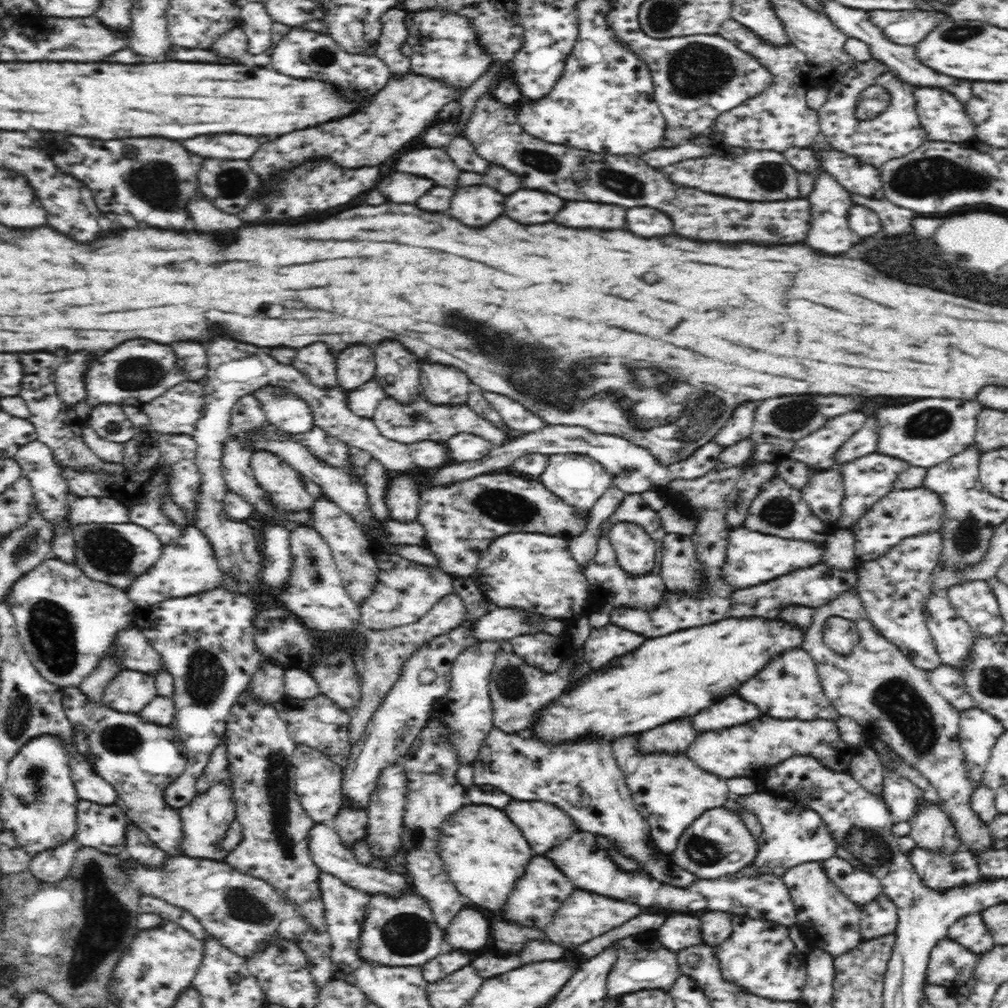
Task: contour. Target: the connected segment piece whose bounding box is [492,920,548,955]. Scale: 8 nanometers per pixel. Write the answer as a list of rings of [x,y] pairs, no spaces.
[[[494,920],[492,922],[492,934],[494,942],[500,950],[506,950],[508,954],[517,953],[522,950],[528,940],[548,940],[546,934],[538,928],[526,928],[518,926],[506,920]]]

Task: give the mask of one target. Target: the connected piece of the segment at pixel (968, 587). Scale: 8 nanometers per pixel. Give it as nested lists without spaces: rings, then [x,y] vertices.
[[[966,581],[946,588],[946,594],[950,604],[954,607],[957,615],[966,621],[973,632],[981,636],[996,636],[1003,632],[1004,619],[998,609],[996,595],[988,581]]]

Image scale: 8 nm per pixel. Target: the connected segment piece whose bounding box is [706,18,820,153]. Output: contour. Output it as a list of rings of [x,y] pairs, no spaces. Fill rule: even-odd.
[[[730,18],[718,29],[718,36],[734,41],[738,48],[751,54],[764,68],[770,68],[773,81],[760,95],[753,96],[738,108],[723,112],[713,127],[706,131],[708,138],[720,140],[728,146],[786,152],[788,148],[810,147],[819,140],[820,127],[817,111],[808,108],[806,90],[817,82],[812,75],[812,66],[805,60],[803,52],[794,45],[776,46],[755,35],[752,30]]]

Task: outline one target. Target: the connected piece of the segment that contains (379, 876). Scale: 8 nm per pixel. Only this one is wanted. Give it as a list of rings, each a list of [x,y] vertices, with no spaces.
[[[316,823],[316,826],[310,830],[308,845],[311,859],[321,872],[333,874],[348,886],[364,891],[370,896],[377,895],[378,893],[398,896],[410,889],[414,889],[413,885],[408,880],[408,877],[404,874],[390,872],[385,868],[376,868],[358,862],[352,850],[342,845],[342,840],[332,828],[331,823]]]

